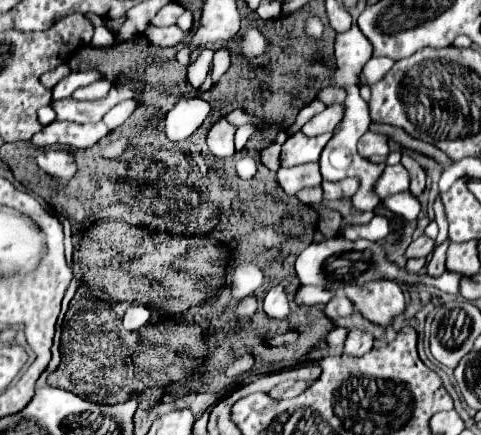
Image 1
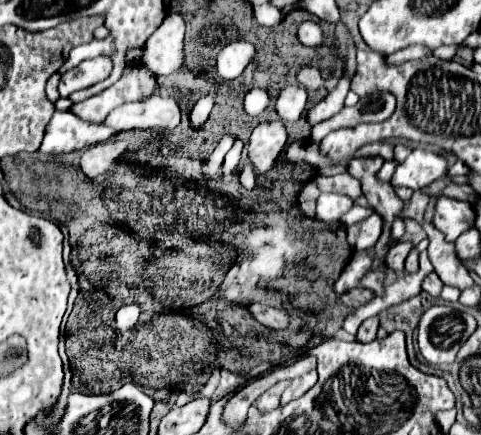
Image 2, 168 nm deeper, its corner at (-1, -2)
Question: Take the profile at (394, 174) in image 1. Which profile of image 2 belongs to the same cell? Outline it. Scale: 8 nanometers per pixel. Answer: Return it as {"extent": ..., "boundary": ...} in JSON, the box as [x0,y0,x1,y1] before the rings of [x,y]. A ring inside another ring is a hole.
{"extent":[390,148,446,190],"boundary":[[[416,148],[402,164],[396,166],[390,184],[398,188],[404,186],[404,188],[420,190],[444,174],[446,174],[446,160],[440,154],[428,148]]]}

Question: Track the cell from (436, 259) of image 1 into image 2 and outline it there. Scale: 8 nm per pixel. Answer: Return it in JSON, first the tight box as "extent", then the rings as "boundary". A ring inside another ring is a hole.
{"extent":[422,274,442,296],"boundary":[[[428,274],[426,278],[424,278],[424,282],[422,282],[422,290],[426,290],[430,296],[438,296],[440,294],[440,290],[442,290],[442,280],[438,278],[438,274]]]}

